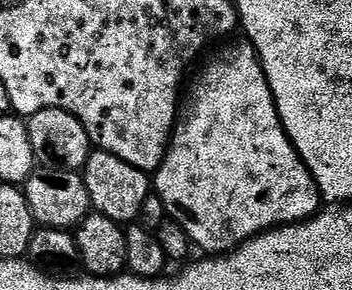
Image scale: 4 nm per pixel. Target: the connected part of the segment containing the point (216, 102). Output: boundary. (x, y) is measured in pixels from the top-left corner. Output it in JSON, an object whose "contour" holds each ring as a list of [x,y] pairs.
{"contour":[[[241,40],[238,46],[229,46],[226,50],[221,50],[205,66],[205,71],[193,82],[193,87],[188,87],[183,98],[183,105],[179,110],[177,125],[173,131],[173,137],[169,143],[168,150],[165,151],[165,158],[161,161],[161,166],[152,175],[151,186],[155,191],[155,198],[161,201],[161,206],[166,210],[168,217],[177,223],[181,231],[186,234],[190,243],[201,250],[206,250],[209,256],[224,256],[244,246],[258,235],[266,234],[269,230],[276,230],[279,226],[294,226],[297,222],[306,222],[322,209],[323,199],[321,193],[317,191],[315,180],[311,172],[303,164],[303,160],[297,155],[297,150],[291,144],[287,132],[277,115],[277,109],[273,103],[273,93],[267,84],[267,76],[261,67],[261,60],[254,52],[248,41]]]}

